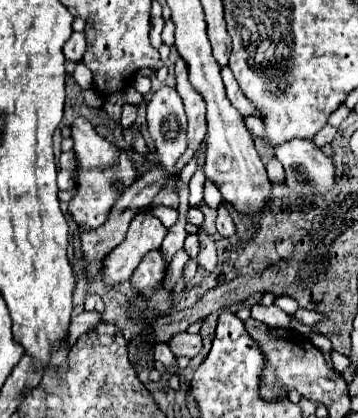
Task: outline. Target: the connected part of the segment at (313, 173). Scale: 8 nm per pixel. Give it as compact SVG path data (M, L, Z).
M290 139L274 147L274 157L286 169L288 187L300 197L324 195L334 181L332 159L308 139Z

